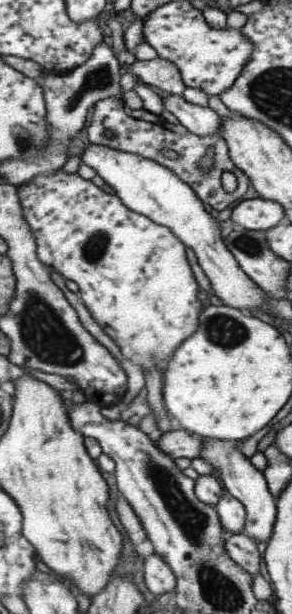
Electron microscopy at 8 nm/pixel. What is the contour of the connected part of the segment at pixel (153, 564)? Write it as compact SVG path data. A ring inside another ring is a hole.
M155 553L142 558L139 568L142 569L147 591L156 598L164 593L174 591L176 580L173 572Z

